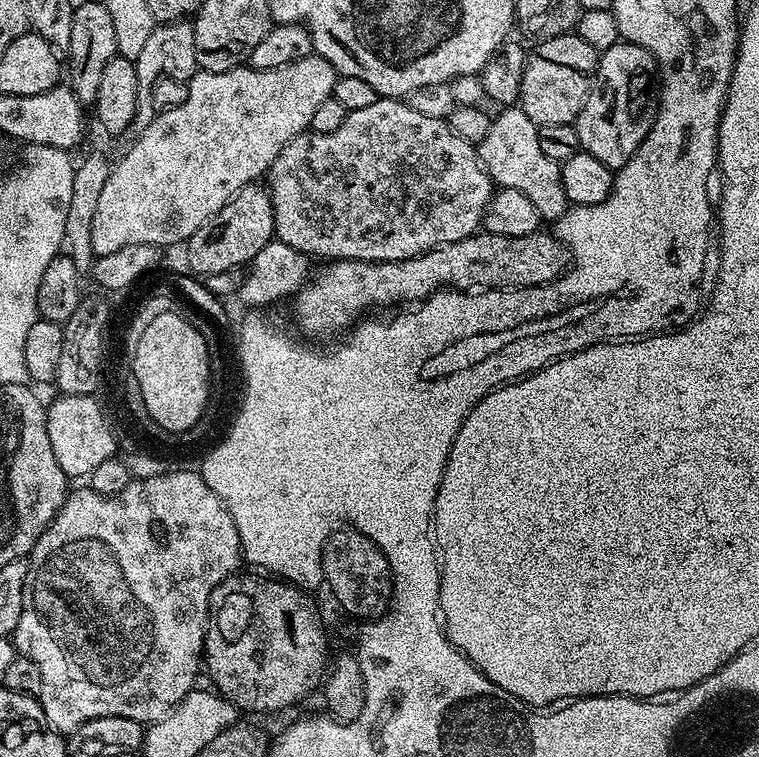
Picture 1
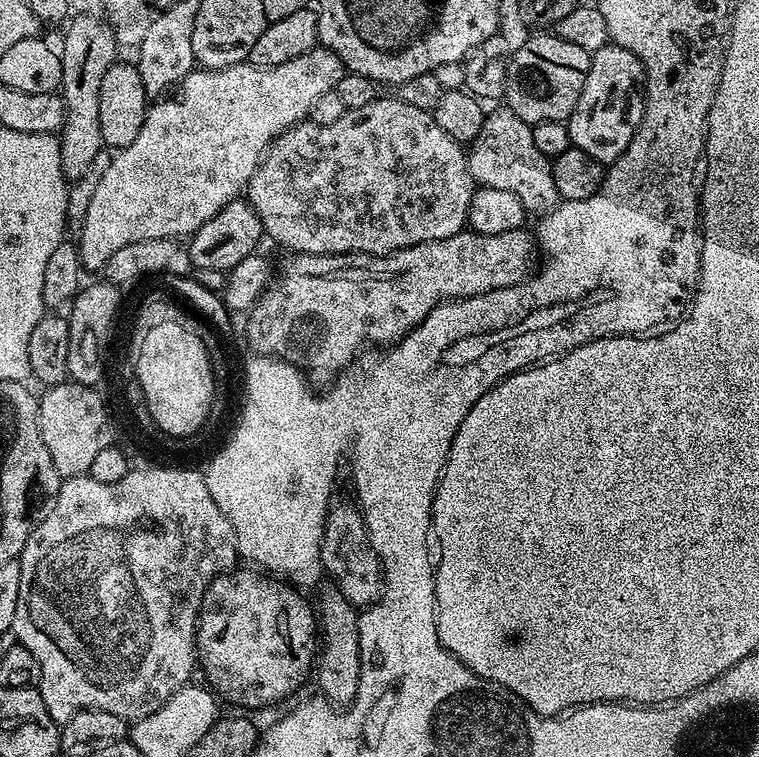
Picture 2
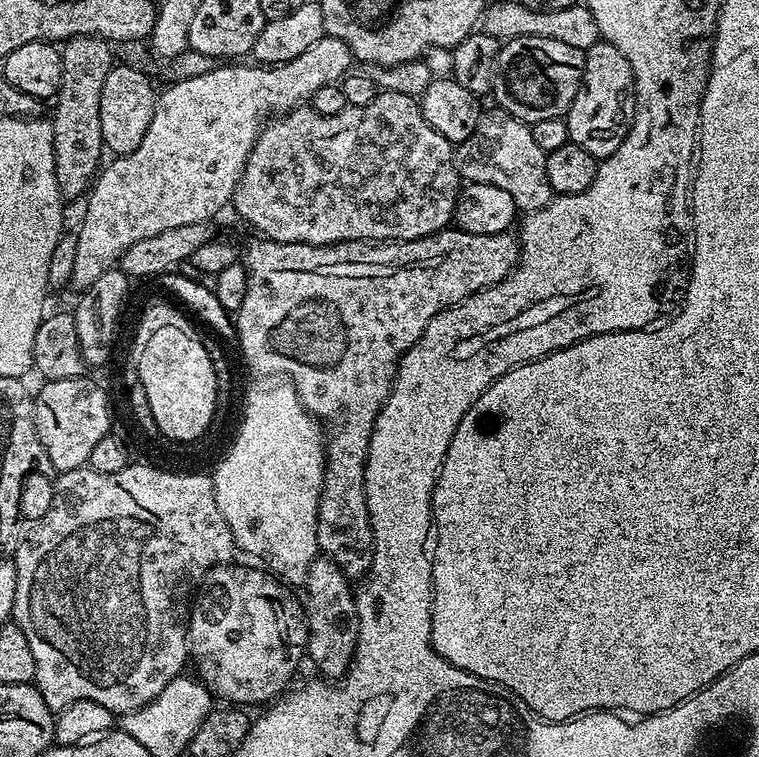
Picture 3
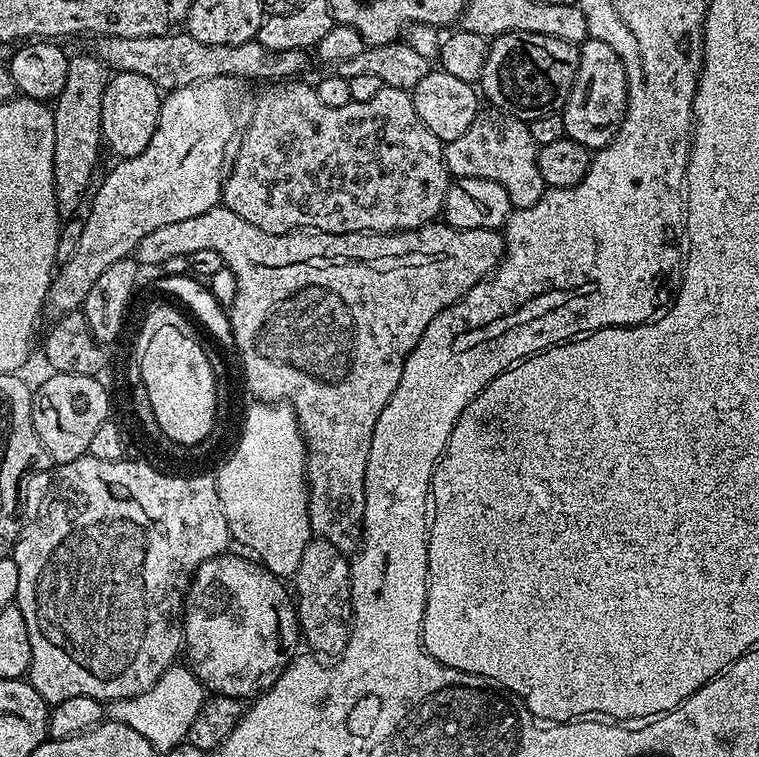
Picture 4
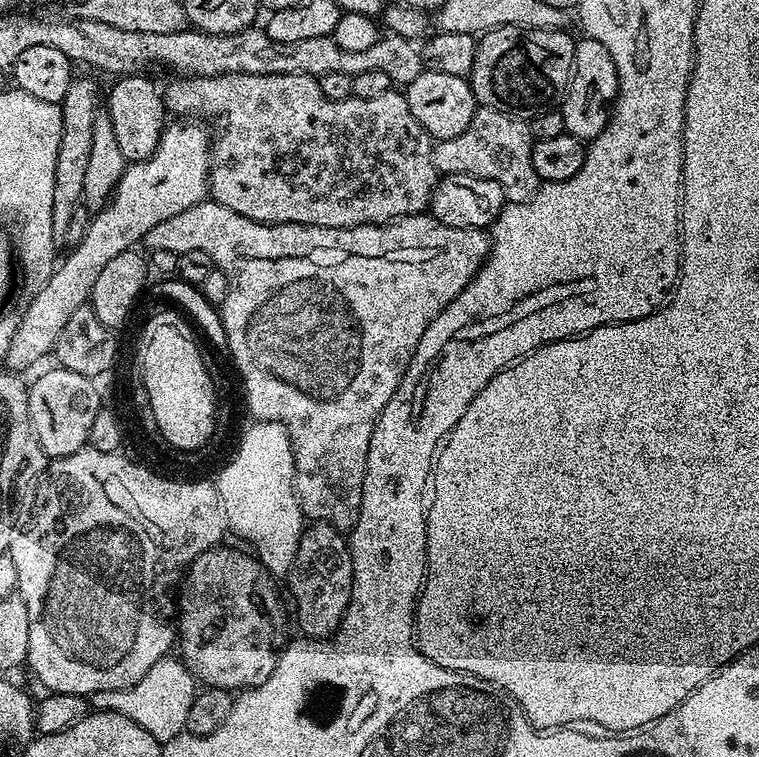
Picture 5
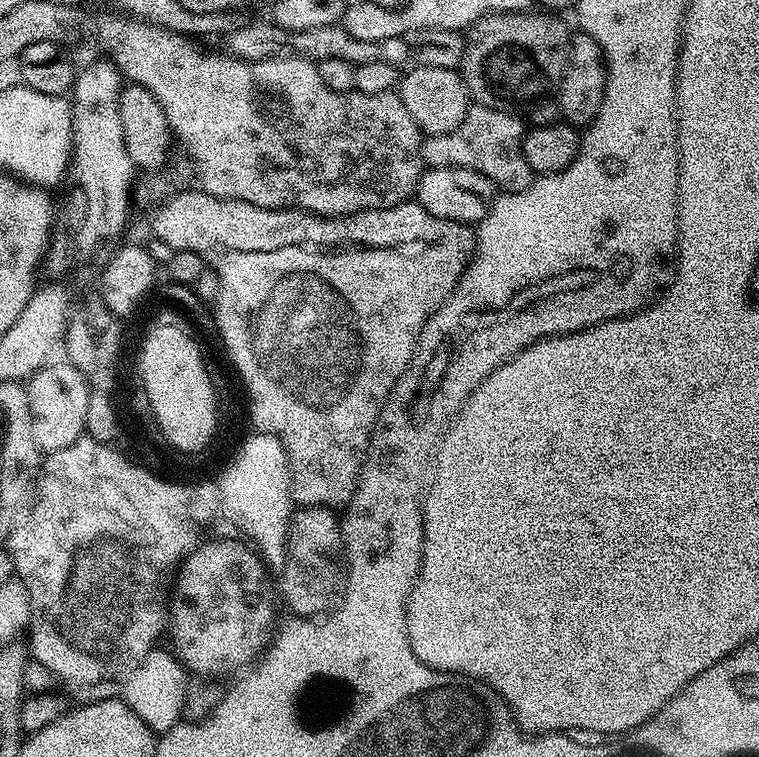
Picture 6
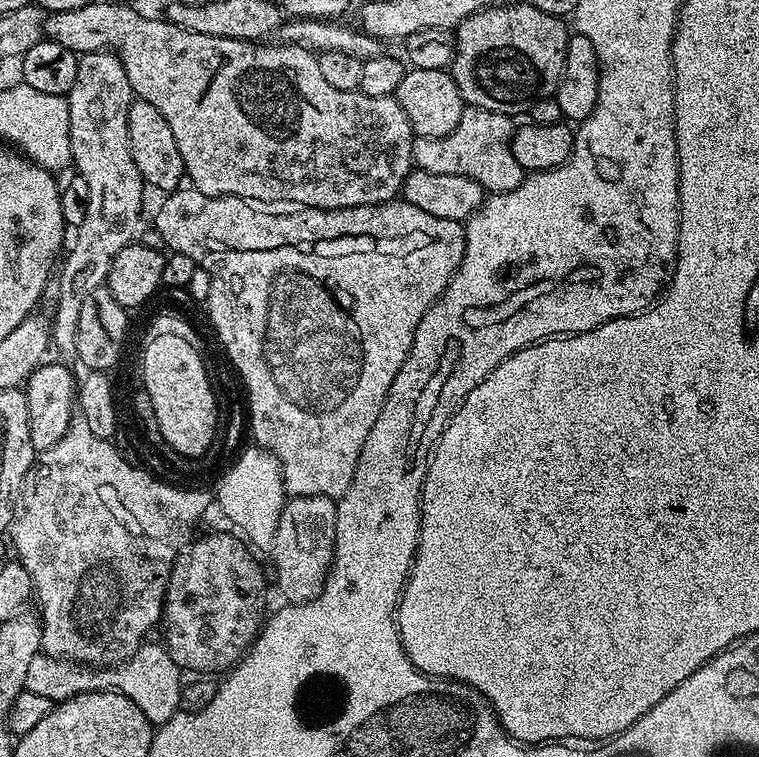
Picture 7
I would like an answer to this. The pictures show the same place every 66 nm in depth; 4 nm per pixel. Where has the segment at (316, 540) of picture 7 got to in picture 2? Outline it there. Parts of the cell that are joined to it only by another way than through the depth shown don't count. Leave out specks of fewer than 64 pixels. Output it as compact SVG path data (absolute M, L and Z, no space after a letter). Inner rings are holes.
M335 586L320 596L318 608L318 663L314 680L320 683L323 699L333 706L347 706L358 694L360 681L360 618L355 604L351 604Z

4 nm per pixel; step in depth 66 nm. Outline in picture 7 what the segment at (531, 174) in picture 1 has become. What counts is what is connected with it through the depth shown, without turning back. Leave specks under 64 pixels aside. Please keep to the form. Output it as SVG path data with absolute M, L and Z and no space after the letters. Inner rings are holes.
M465 107L458 126L442 138L416 136L412 142L412 162L415 167L430 174L458 174L478 182L485 193L512 192L524 181L526 169L518 166L514 158L512 134L514 131L512 116L503 116L494 110Z

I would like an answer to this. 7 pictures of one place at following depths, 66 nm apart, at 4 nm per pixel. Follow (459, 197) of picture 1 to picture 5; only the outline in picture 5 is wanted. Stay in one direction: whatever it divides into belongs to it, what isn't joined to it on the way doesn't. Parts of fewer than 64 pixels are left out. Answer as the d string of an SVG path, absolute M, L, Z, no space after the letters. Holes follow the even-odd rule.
M226 74L225 76L186 76L173 79L173 84L163 89L164 107L169 113L177 112L180 118L195 118L207 122L214 129L210 140L210 167L208 191L211 199L263 224L309 224L323 228L353 228L359 224L390 224L401 216L421 215L431 205L438 173L432 157L432 136L410 114L408 97L403 91L393 90L378 98L363 100L351 96L349 100L331 100L322 94L322 86L315 76L306 74Z

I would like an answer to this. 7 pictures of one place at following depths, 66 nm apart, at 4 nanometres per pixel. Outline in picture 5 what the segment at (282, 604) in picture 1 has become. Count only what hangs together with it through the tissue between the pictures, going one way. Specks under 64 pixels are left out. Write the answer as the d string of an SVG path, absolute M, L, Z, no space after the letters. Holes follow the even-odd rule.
M217 546L206 550L184 573L183 581L178 589L178 652L180 648L179 655L182 657L184 665L191 670L201 685L209 688L247 690L264 684L266 678L270 678L270 674L276 668L276 662L280 659L282 649L286 644L286 639L284 640L284 612L280 609L280 592L276 589L277 581L260 565L260 561L256 559L255 555L249 554L247 551L239 552L236 548L224 547Z

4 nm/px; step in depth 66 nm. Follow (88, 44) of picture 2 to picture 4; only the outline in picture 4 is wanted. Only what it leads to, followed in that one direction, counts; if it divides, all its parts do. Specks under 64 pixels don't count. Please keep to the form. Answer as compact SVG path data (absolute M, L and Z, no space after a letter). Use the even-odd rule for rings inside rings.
M95 55L75 56L68 62L66 70L66 86L62 86L62 94L56 97L52 113L54 114L54 192L55 204L62 218L77 215L78 208L83 207L82 202L92 180L96 163L100 160L102 152L102 94L108 85L109 69Z

